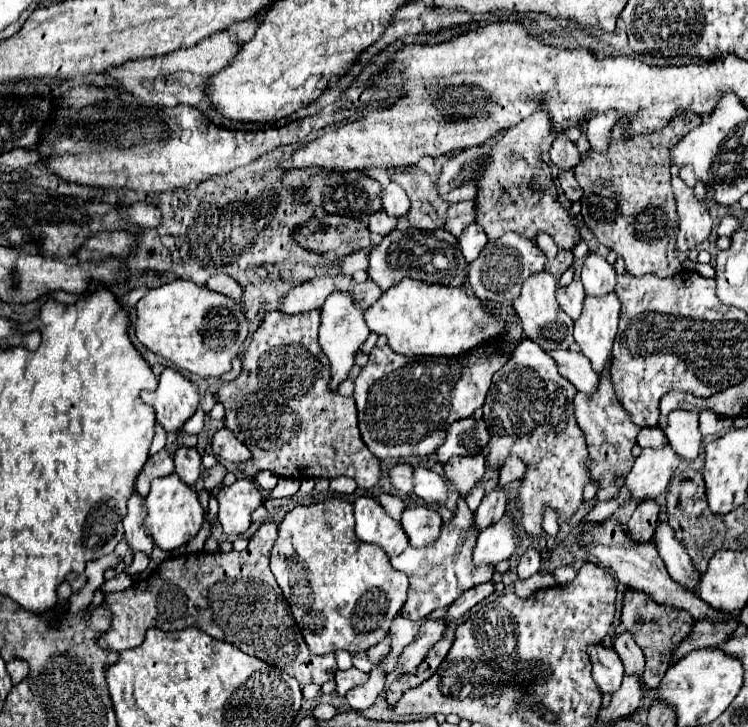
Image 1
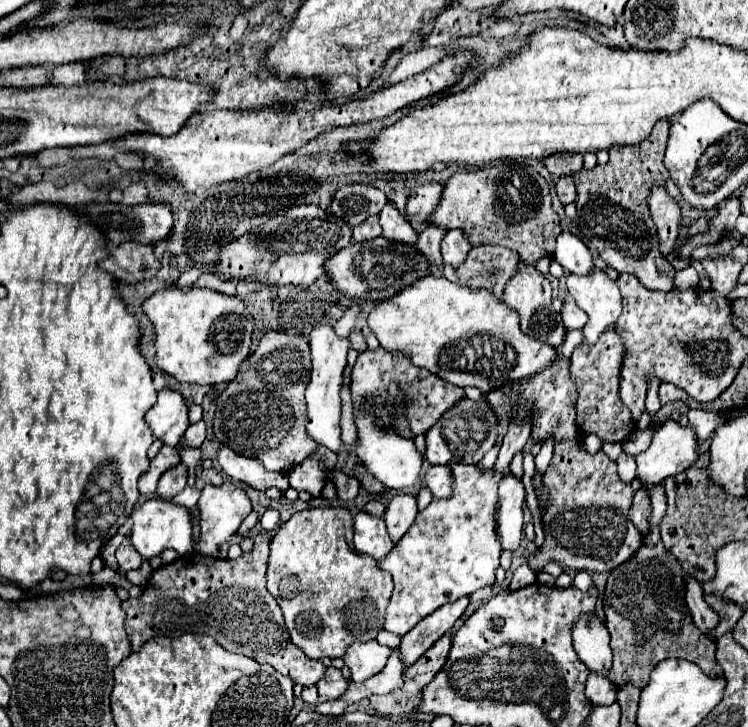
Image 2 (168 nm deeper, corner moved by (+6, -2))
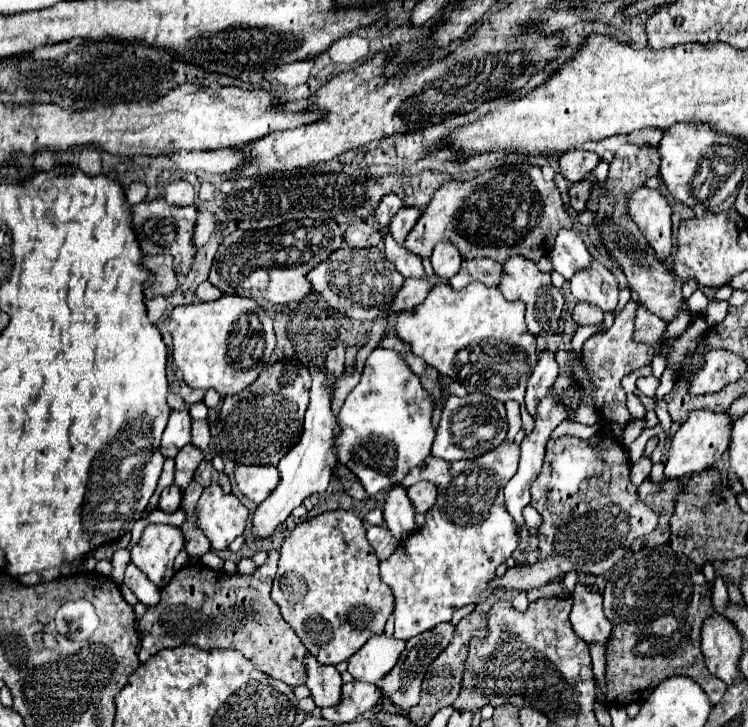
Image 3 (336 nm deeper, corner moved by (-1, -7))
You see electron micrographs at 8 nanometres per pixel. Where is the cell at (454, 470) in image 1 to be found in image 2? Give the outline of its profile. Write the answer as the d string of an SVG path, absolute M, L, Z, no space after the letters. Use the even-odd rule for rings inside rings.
M449 465L447 467L431 467L427 471L427 477L425 477L425 485L431 489L433 497L439 499L439 497L451 497L451 491L453 491L453 475L451 475L451 469Z

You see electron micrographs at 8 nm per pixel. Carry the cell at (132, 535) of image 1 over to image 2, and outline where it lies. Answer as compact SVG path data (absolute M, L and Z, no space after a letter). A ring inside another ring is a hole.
M125 539L119 549L117 549L117 561L119 561L119 567L123 571L129 571L129 569L137 569L141 565L141 555L135 551L135 547L131 545L129 539Z

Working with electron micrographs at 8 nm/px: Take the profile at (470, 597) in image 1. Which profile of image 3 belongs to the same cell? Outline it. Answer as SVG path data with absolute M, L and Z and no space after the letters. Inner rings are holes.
M444 622L420 636L414 636L406 642L406 648L402 652L402 660L398 660L398 664L390 670L390 676L384 676L382 680L378 680L378 688L382 688L382 698L390 700L390 704L396 704L398 710L410 710L414 708L414 704L418 704L420 700L420 684L424 680L424 674L428 670L428 666L432 664L432 660L450 644L454 634L454 626Z

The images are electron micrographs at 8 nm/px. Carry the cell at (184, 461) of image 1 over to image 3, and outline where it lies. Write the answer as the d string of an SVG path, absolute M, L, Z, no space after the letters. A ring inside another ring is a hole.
M170 486L170 488L166 488L162 492L158 508L162 512L166 512L166 514L172 514L172 512L176 512L180 508L180 504L182 504L182 492L180 492L180 488L178 486Z

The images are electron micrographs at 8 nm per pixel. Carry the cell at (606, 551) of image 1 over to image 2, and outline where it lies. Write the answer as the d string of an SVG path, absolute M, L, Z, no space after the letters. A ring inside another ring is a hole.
M581 441L559 443L555 447L553 459L545 471L545 485L549 487L547 493L553 501L547 507L545 517L543 517L545 543L527 561L533 571L541 569L549 561L559 561L561 565L567 565L571 569L609 573L615 567L619 567L619 563L625 563L627 559L631 559L631 555L635 555L635 551L639 551L639 545L643 543L643 535L639 533L639 529L635 529L635 525L629 519L633 489L631 489L631 485L623 483L617 477L617 465L603 451L599 451L597 455L589 455L583 449Z

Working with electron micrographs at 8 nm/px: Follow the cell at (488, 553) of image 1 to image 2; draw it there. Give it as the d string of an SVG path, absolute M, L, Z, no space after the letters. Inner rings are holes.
M513 475L505 477L499 483L499 501L497 501L497 535L501 539L503 551L515 551L523 537L523 501L525 487Z

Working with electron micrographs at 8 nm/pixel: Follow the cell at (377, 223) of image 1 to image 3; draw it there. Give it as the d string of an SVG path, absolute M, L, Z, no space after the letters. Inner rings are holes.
M364 220L350 224L348 230L344 232L344 242L350 248L372 248L372 246L378 246L380 240L382 240L382 236L374 228L374 224L364 222Z

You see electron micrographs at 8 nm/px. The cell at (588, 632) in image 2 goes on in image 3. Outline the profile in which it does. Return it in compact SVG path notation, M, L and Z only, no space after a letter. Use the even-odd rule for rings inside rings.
M576 584L572 590L572 612L570 622L578 638L592 644L606 644L610 638L612 624L602 612L602 594L590 590L586 584Z

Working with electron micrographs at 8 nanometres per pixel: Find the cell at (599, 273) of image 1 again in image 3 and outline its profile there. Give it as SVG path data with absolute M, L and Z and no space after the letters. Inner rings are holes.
M574 230L558 232L550 258L554 262L554 270L560 272L566 280L570 280L576 270L580 270L592 262L590 252L586 250L582 238Z

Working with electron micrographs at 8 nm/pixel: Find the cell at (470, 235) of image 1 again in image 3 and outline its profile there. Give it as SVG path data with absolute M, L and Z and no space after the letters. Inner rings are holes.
M440 242L440 244L434 246L430 262L432 262L432 268L434 268L436 276L440 276L442 280L450 280L458 272L458 268L462 264L462 258L460 258L456 246L452 246L450 242L448 244Z

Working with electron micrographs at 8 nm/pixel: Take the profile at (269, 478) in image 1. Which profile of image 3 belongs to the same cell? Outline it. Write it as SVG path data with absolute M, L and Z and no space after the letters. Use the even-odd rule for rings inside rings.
M314 366L310 368L312 374L312 388L310 388L310 406L306 410L306 420L304 420L304 432L302 438L298 440L296 446L288 450L288 454L280 460L278 470L280 470L280 484L278 488L266 498L254 512L252 516L252 530L248 540L264 540L274 534L274 530L284 524L284 520L290 516L290 512L296 506L302 506L304 498L312 494L322 494L328 488L330 482L330 470L336 464L334 456L334 436L338 434L338 418L330 410L330 398L332 398L332 388L338 378L330 378L330 386L322 388L322 382L326 380L326 368L324 366Z

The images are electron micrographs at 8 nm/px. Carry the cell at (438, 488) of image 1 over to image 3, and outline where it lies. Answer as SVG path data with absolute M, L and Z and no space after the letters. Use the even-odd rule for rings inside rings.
M376 348L368 360L358 386L348 394L340 416L340 432L334 438L338 462L360 480L374 496L400 484L404 476L430 456L436 428L432 426L434 398L420 384L402 354Z

